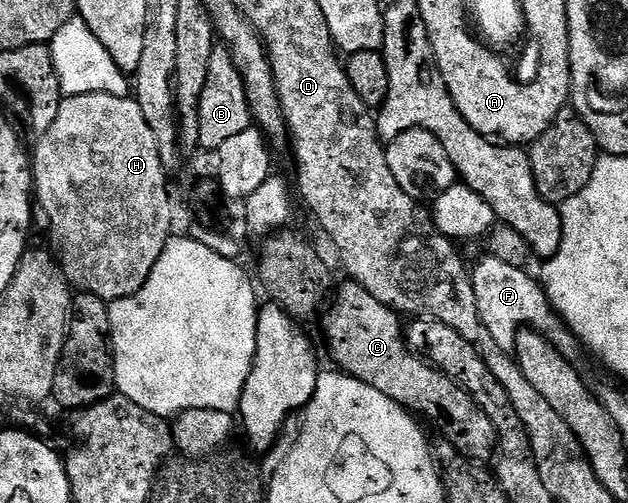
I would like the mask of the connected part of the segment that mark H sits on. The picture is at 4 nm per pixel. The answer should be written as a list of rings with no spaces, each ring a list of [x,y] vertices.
[[[88,93],[87,95],[75,95],[65,97],[59,107],[59,115],[55,115],[55,123],[47,127],[47,131],[42,137],[36,138],[31,149],[31,160],[33,162],[33,192],[36,204],[41,205],[47,211],[48,218],[51,219],[51,229],[48,240],[51,242],[52,252],[55,254],[57,264],[65,273],[70,286],[74,290],[99,295],[106,303],[112,303],[119,299],[127,299],[147,283],[147,275],[159,263],[159,255],[163,255],[163,247],[169,242],[173,225],[173,205],[169,202],[169,181],[167,170],[163,159],[159,155],[159,143],[155,143],[155,134],[151,131],[151,123],[147,123],[147,118],[139,107],[139,103],[132,96],[116,97],[106,93]]]

